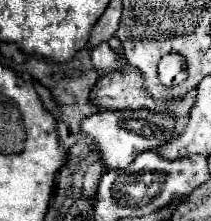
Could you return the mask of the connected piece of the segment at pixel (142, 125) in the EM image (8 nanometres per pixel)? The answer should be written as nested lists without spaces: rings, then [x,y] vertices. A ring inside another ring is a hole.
[[[146,109],[142,111],[98,111],[94,115],[84,117],[80,127],[82,127],[80,133],[94,141],[106,169],[124,169],[134,161],[138,153],[148,151],[148,149],[158,149],[162,143],[168,143],[172,139],[174,119],[168,115],[150,113]]]

